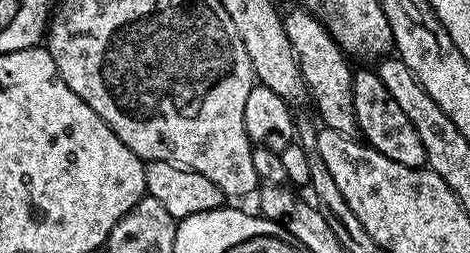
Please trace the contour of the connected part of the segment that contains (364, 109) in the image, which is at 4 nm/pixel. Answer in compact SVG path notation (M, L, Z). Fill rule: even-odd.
M357 70L352 76L352 92L356 130L362 136L363 142L378 153L382 153L382 157L390 157L390 161L398 161L398 165L422 167L427 164L426 149L422 145L422 137L418 137L418 129L410 125L410 117L402 113L398 101L394 101L390 89L382 85L375 70Z

